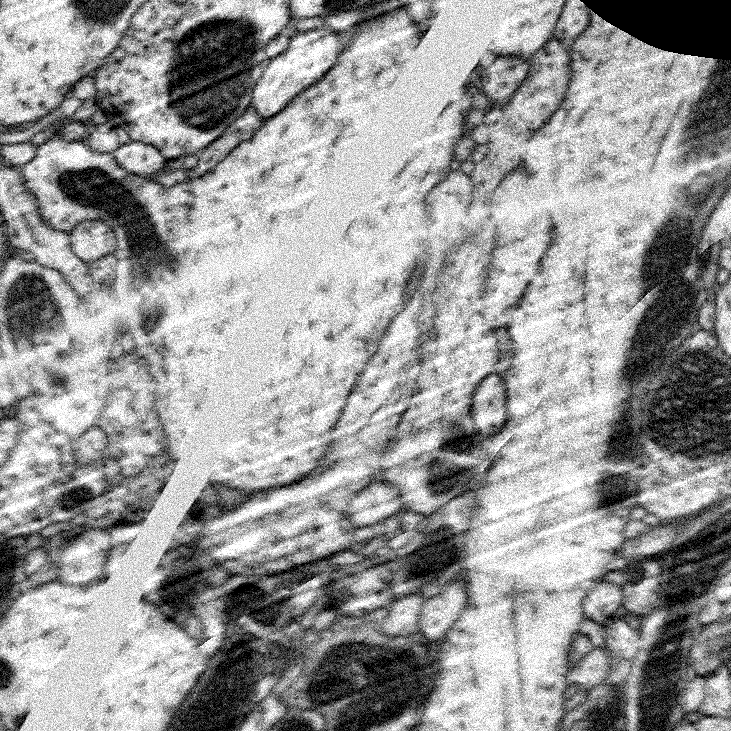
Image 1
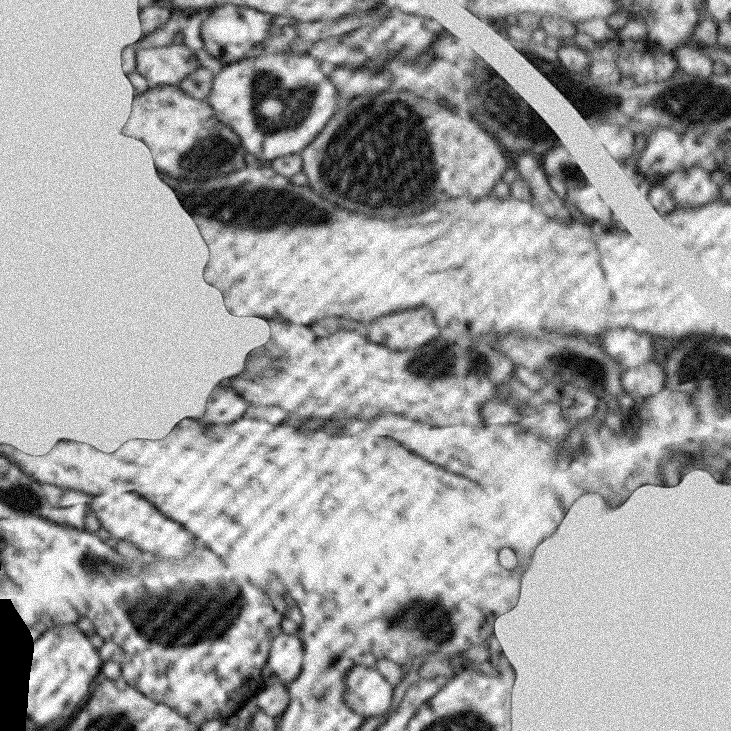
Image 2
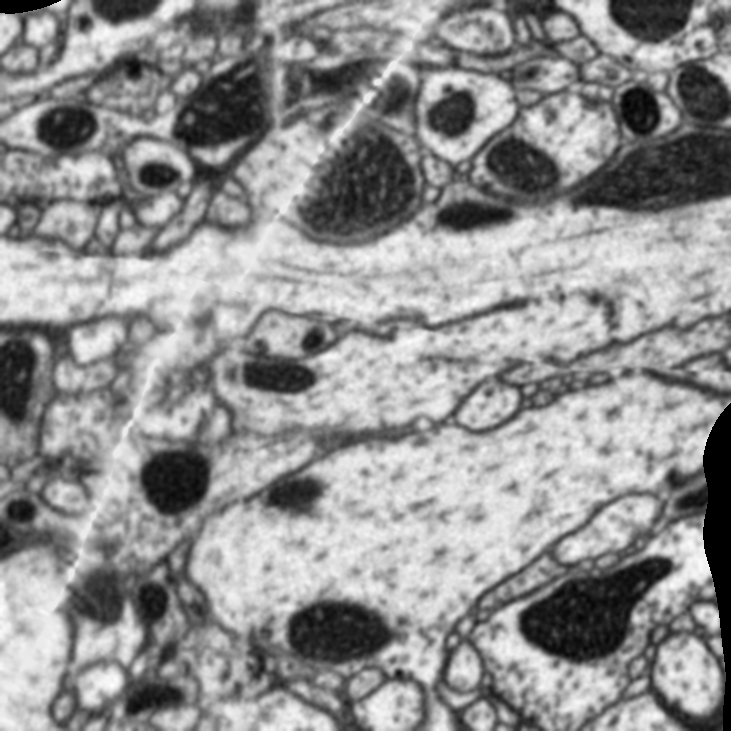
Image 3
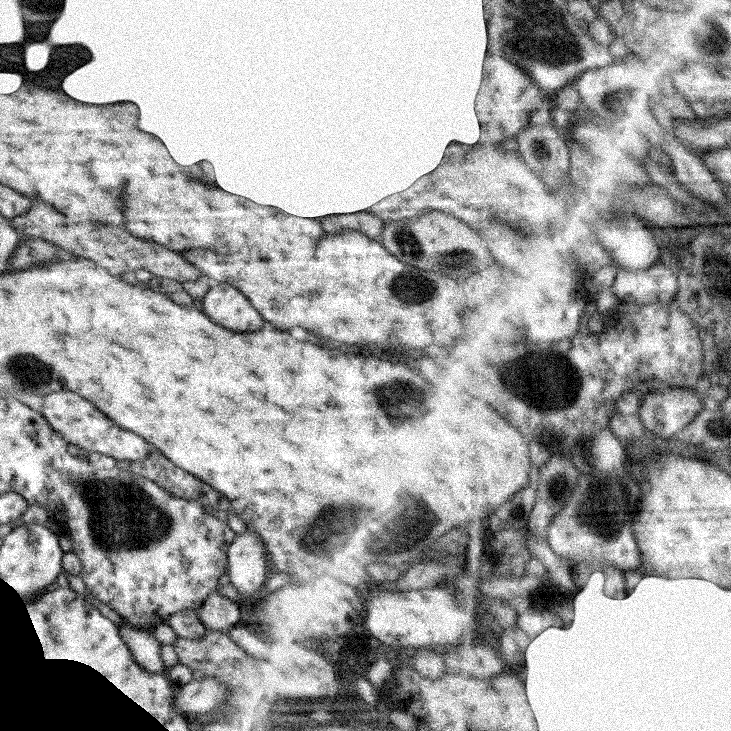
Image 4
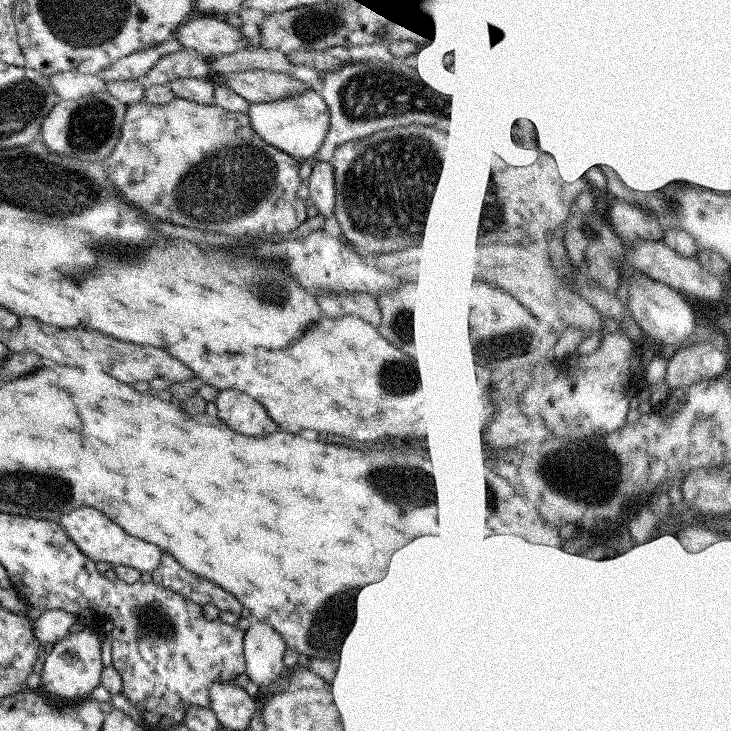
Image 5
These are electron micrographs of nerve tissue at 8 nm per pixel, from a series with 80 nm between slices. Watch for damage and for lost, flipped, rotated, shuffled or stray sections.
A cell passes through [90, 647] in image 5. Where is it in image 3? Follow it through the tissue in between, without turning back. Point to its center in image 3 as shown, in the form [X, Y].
[690, 679]

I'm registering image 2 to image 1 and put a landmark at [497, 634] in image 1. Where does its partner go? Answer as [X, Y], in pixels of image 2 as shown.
[650, 296]

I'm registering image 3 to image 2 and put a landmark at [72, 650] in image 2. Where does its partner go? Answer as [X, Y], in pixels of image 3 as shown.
[679, 664]

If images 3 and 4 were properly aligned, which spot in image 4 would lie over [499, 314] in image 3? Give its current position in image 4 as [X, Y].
[258, 214]

